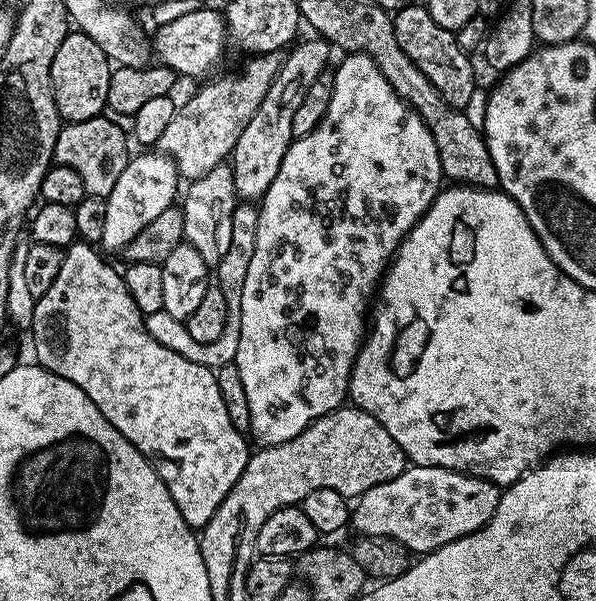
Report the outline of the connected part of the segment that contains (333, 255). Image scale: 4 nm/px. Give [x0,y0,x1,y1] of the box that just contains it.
[235,53,444,447]

